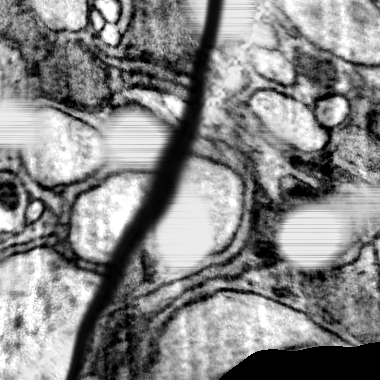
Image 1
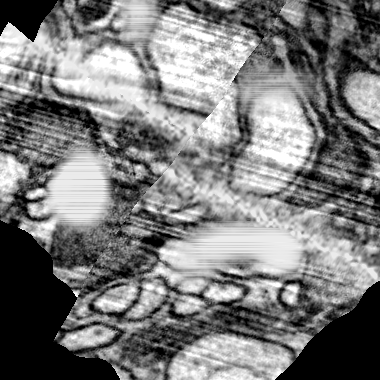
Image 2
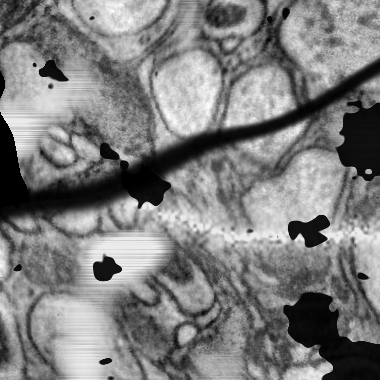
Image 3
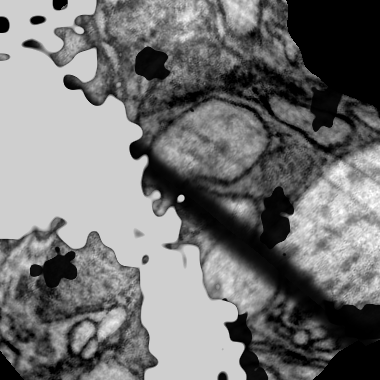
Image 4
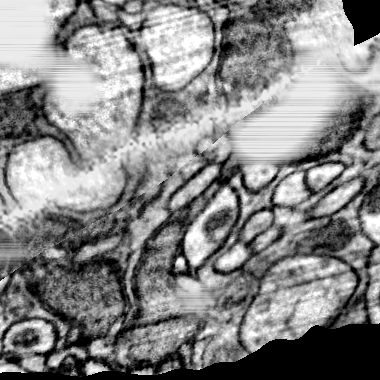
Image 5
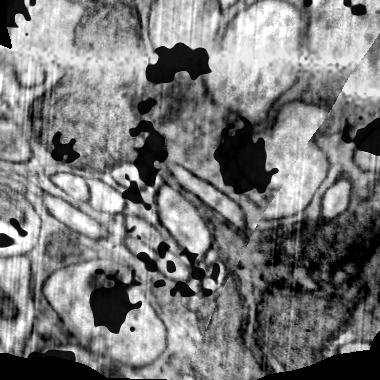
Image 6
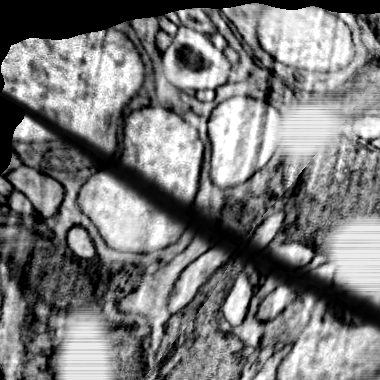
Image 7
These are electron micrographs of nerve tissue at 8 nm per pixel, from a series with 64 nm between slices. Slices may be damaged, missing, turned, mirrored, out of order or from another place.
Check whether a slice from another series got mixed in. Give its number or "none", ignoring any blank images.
none

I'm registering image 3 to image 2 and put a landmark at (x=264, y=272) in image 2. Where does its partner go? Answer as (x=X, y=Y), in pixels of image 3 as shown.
(x=175, y=298)

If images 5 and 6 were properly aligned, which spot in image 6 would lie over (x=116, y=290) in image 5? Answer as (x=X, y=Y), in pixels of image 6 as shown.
(x=264, y=317)

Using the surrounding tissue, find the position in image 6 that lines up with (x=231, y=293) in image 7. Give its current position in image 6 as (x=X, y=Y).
(x=224, y=263)

